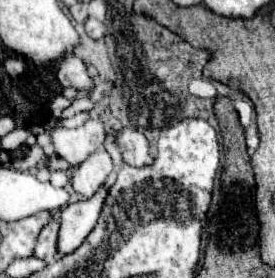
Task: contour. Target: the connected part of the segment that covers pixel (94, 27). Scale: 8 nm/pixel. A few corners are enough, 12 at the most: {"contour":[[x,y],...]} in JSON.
{"contour":[[94,17],[84,23],[92,39],[102,39],[106,25]]}

